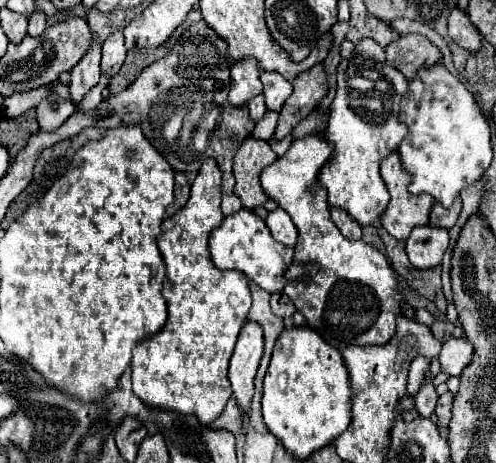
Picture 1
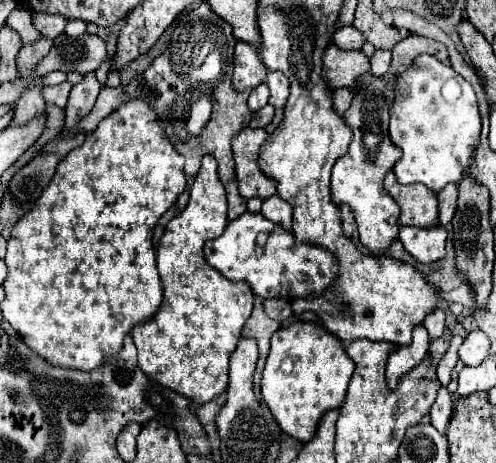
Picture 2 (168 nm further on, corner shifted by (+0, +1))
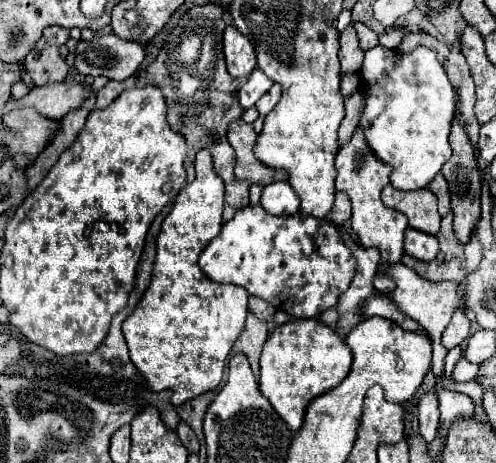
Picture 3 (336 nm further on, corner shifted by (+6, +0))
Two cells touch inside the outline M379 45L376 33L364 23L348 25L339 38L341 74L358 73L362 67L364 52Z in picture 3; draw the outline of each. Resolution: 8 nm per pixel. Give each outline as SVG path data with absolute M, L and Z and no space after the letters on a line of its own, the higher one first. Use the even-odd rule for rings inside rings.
M353 22L352 23L359 39L360 48L366 52L367 49L372 49L379 45L379 38L377 38L376 33L370 29L364 23Z
M353 24L340 32L339 60L341 60L341 74L358 73L362 67L364 51L360 48L359 39Z

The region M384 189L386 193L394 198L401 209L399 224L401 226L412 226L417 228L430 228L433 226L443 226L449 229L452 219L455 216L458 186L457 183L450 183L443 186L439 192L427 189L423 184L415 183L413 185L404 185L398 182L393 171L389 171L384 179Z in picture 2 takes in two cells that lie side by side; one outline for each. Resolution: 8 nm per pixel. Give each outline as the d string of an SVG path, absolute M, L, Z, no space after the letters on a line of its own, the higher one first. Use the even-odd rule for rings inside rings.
M393 171L384 179L386 193L394 198L401 209L399 224L417 228L439 226L437 192L423 184L404 185L398 182Z
M457 183L443 186L442 190L437 192L439 225L444 228L450 228L455 216L458 193Z

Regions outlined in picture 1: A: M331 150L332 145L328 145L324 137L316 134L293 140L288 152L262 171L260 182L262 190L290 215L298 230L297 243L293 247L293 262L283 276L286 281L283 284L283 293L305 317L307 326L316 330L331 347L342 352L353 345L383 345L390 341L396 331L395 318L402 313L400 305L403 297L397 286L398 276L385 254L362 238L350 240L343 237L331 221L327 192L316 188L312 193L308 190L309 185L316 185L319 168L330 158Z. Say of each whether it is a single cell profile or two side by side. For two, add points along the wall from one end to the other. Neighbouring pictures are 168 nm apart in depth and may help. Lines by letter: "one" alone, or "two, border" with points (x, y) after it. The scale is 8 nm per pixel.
A: one

